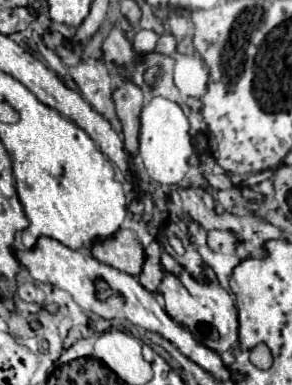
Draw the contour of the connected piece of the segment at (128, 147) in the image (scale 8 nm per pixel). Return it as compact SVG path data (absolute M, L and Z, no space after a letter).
M127 83L125 87L115 91L115 107L117 117L123 125L123 145L129 157L139 155L139 113L143 105L143 91L135 83Z

